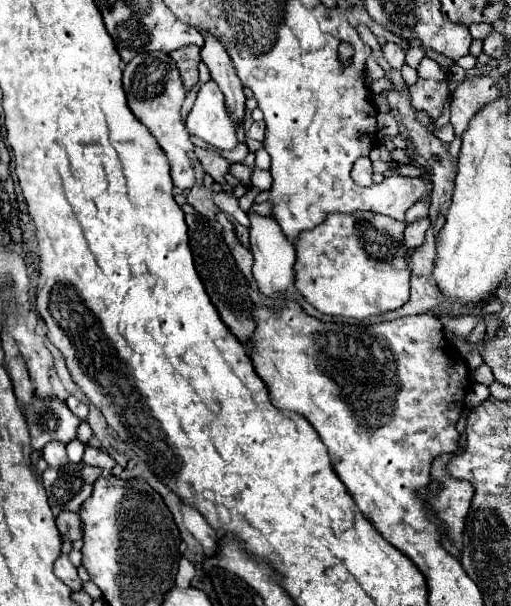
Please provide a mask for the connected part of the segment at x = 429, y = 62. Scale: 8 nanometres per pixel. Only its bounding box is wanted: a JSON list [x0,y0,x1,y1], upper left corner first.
[417,57,447,79]

